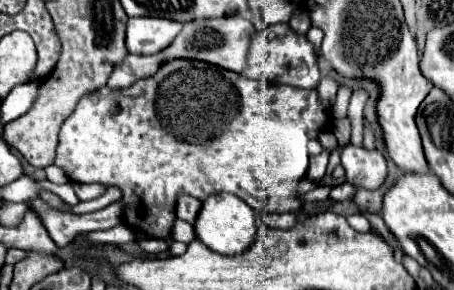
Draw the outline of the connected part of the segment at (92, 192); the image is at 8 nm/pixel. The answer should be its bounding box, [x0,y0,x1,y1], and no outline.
[73,185,105,201]

